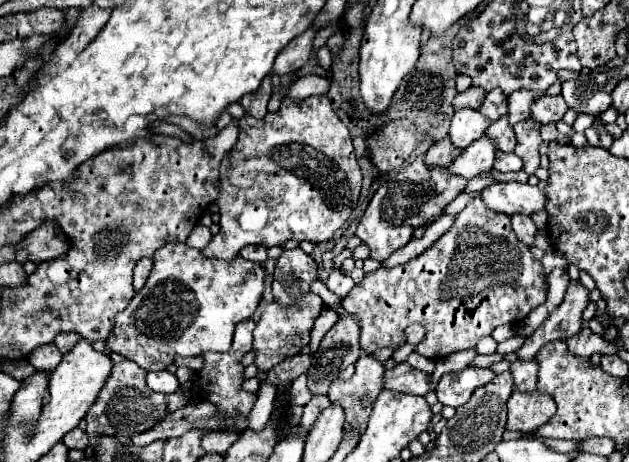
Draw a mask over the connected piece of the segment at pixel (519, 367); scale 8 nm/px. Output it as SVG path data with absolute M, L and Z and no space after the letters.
M516 360L510 366L510 372L514 376L514 390L518 392L534 392L536 388L536 378L538 378L538 368L536 368L536 360L530 362L522 362Z

